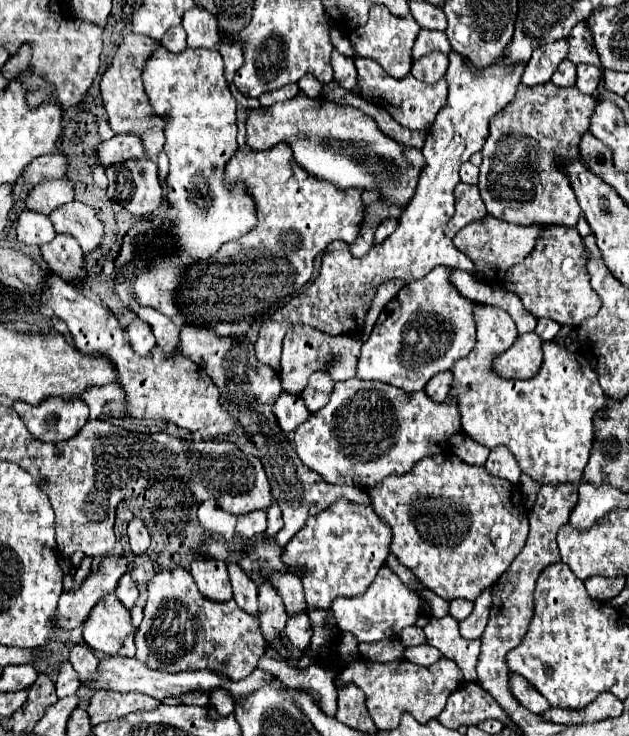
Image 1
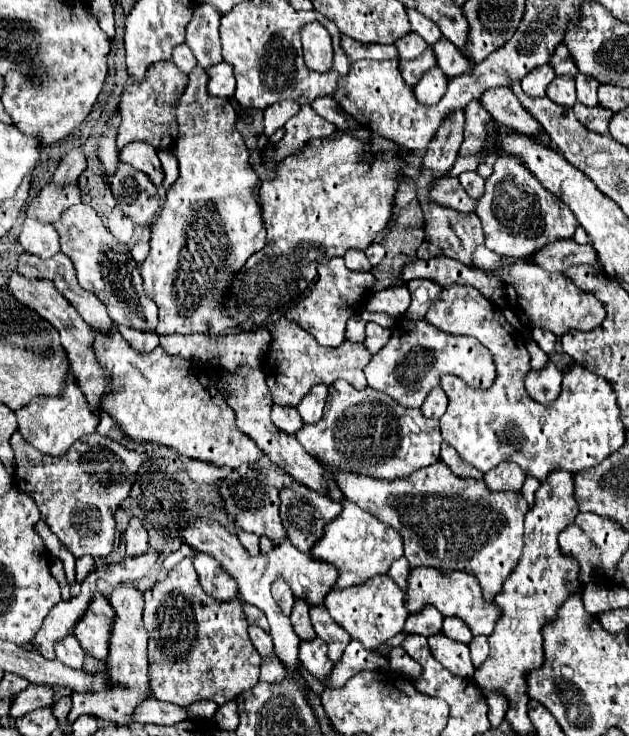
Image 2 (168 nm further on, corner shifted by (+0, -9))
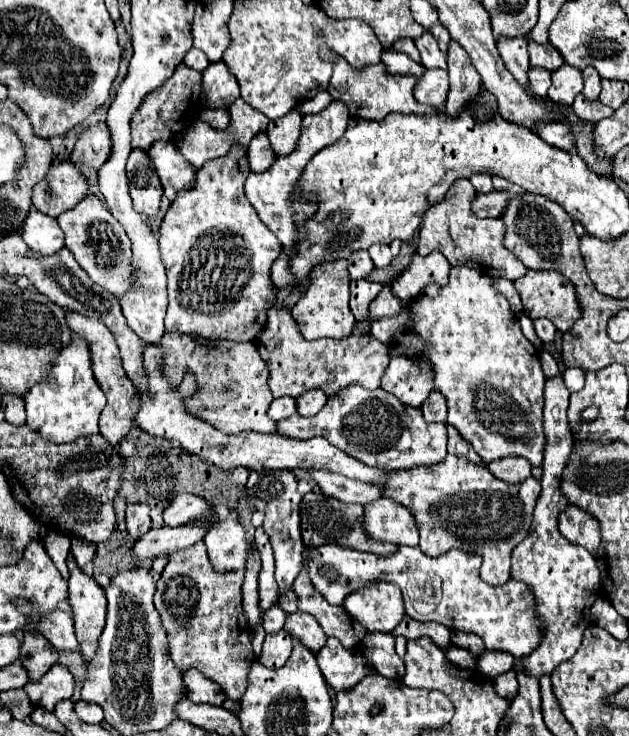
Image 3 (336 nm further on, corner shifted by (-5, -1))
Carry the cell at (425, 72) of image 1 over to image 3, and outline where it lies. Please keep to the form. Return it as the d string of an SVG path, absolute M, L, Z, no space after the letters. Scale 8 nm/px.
M428 69L414 87L414 97L418 103L442 107L448 95L448 73L444 69Z

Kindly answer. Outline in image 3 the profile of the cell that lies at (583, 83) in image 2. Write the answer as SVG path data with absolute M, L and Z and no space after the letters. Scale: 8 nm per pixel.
M586 67L582 71L582 75L584 75L584 89L582 89L582 93L588 99L598 99L598 95L600 95L600 75L598 75L598 71L594 71L592 67Z

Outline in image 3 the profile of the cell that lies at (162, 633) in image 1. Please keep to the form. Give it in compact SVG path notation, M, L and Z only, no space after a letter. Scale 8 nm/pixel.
M204 543L170 553L168 565L156 583L154 605L162 617L168 635L170 659L184 675L188 667L196 667L204 677L220 683L228 699L240 701L248 685L248 667L256 661L252 651L252 629L242 613L240 587L244 571L216 573L208 561Z

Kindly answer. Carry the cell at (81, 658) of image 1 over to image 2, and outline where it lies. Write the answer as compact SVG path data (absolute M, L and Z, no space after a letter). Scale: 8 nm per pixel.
M69 633L67 637L63 637L61 641L55 643L55 653L57 653L57 659L61 663L69 665L71 669L81 669L85 653L83 653L83 649L73 633Z

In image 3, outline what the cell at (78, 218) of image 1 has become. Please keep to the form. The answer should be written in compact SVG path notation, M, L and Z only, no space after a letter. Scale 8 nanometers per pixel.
M86 195L74 209L58 215L58 223L66 235L66 247L88 277L120 299L120 295L132 287L132 251L124 227L112 217L108 207L96 195Z

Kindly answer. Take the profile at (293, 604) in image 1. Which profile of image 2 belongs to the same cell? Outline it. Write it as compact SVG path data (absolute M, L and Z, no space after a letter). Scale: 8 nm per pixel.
M295 601L295 607L291 611L291 625L295 629L295 633L299 635L299 639L303 641L311 641L315 639L315 631L313 631L313 625L309 621L309 607L305 601Z

